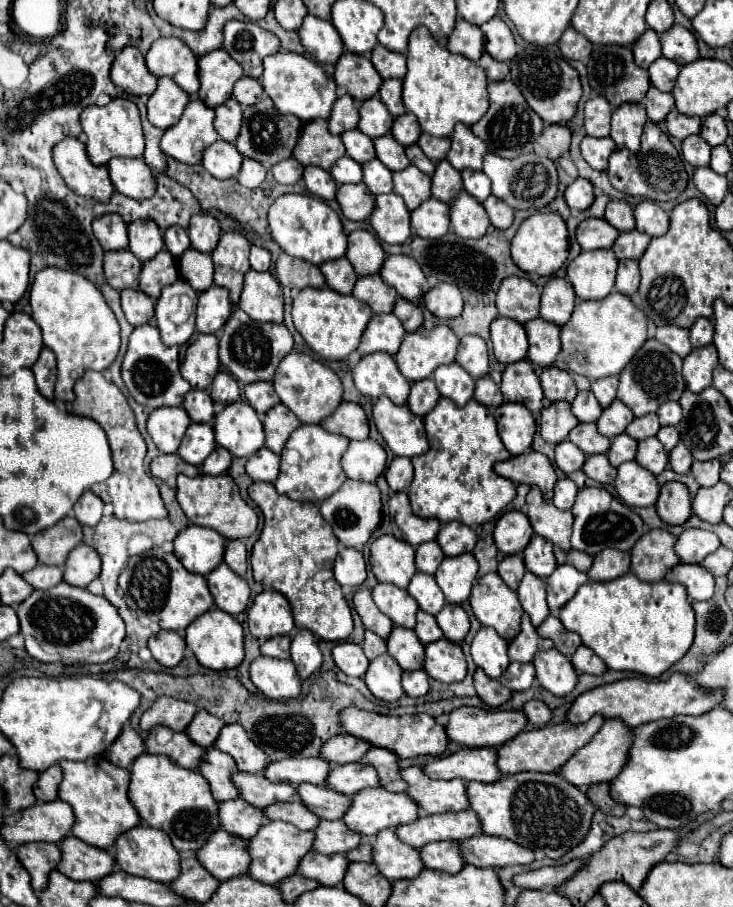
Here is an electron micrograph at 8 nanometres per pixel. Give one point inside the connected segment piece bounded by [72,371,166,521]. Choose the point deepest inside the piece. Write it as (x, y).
(135, 496)

